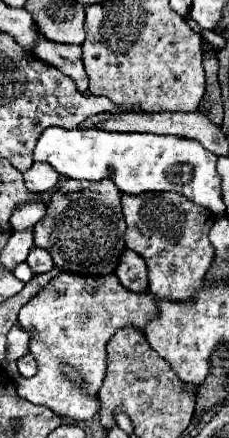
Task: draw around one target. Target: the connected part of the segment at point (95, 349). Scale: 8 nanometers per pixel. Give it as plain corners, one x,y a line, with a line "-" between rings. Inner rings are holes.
56,275
32,301
28,301
18,315
18,321
22,327
34,327
38,329
38,337
30,339
30,353
34,355
38,363
38,373
28,379
18,379
18,395
36,403
50,407
60,417
70,417
76,421
92,419
98,413
96,393
104,381
106,375
106,345
116,335
116,331
124,327
134,327
144,333
146,325
156,319
160,313
156,301
148,293
132,293
126,287
120,285
116,275
108,275
104,279
84,279
82,275
-
62,363
68,363
76,367
86,381
84,387
72,383
60,369

